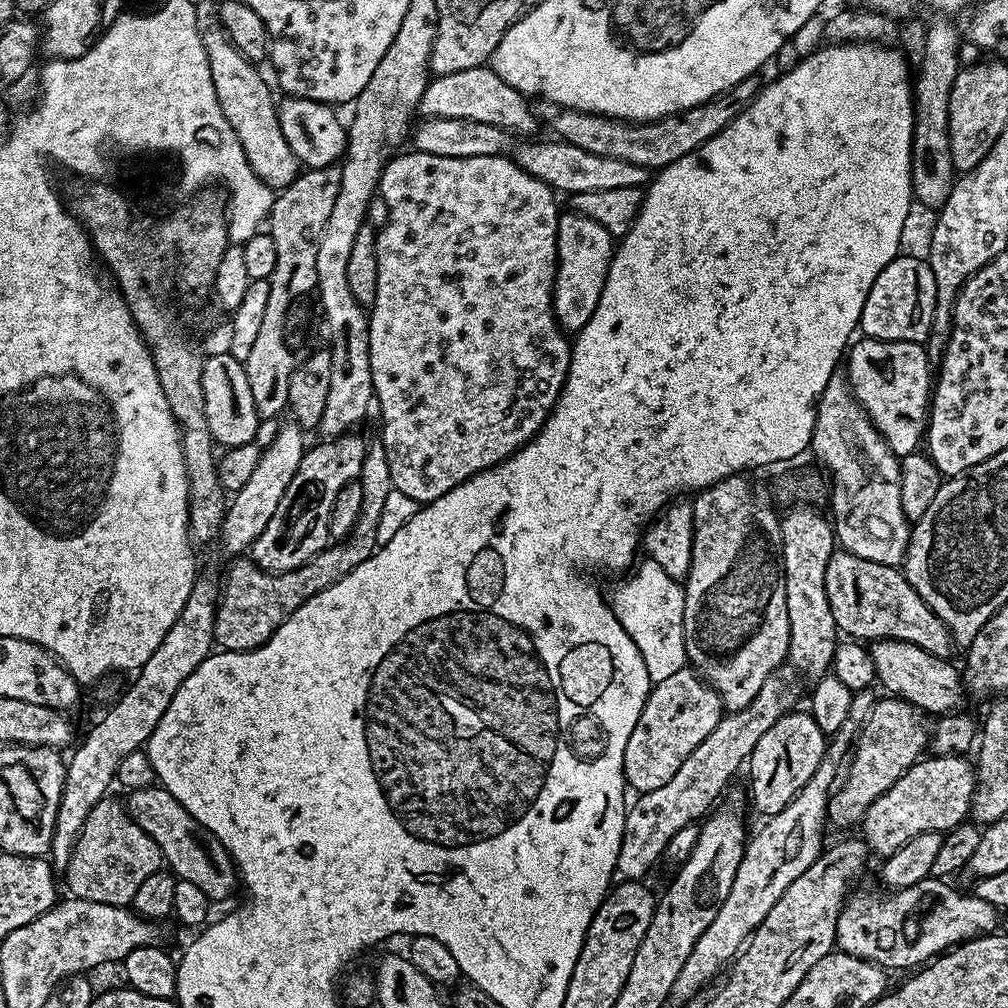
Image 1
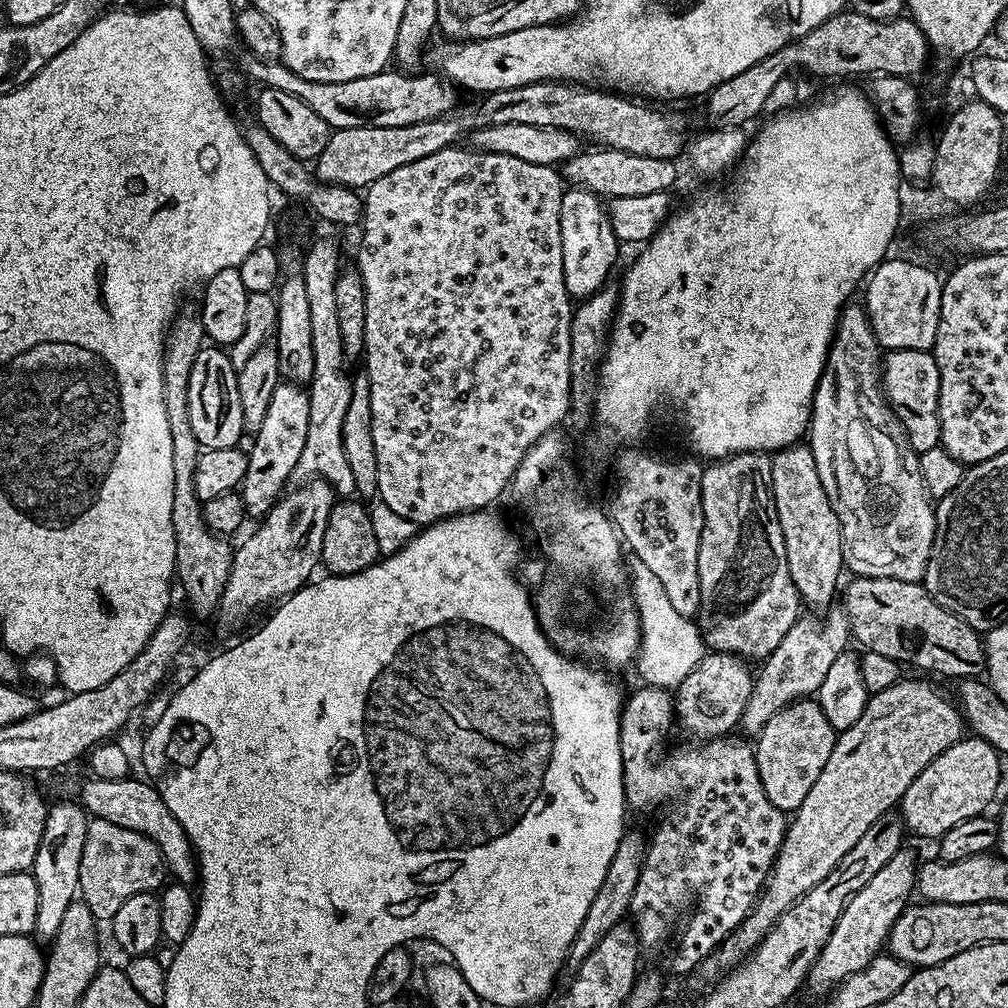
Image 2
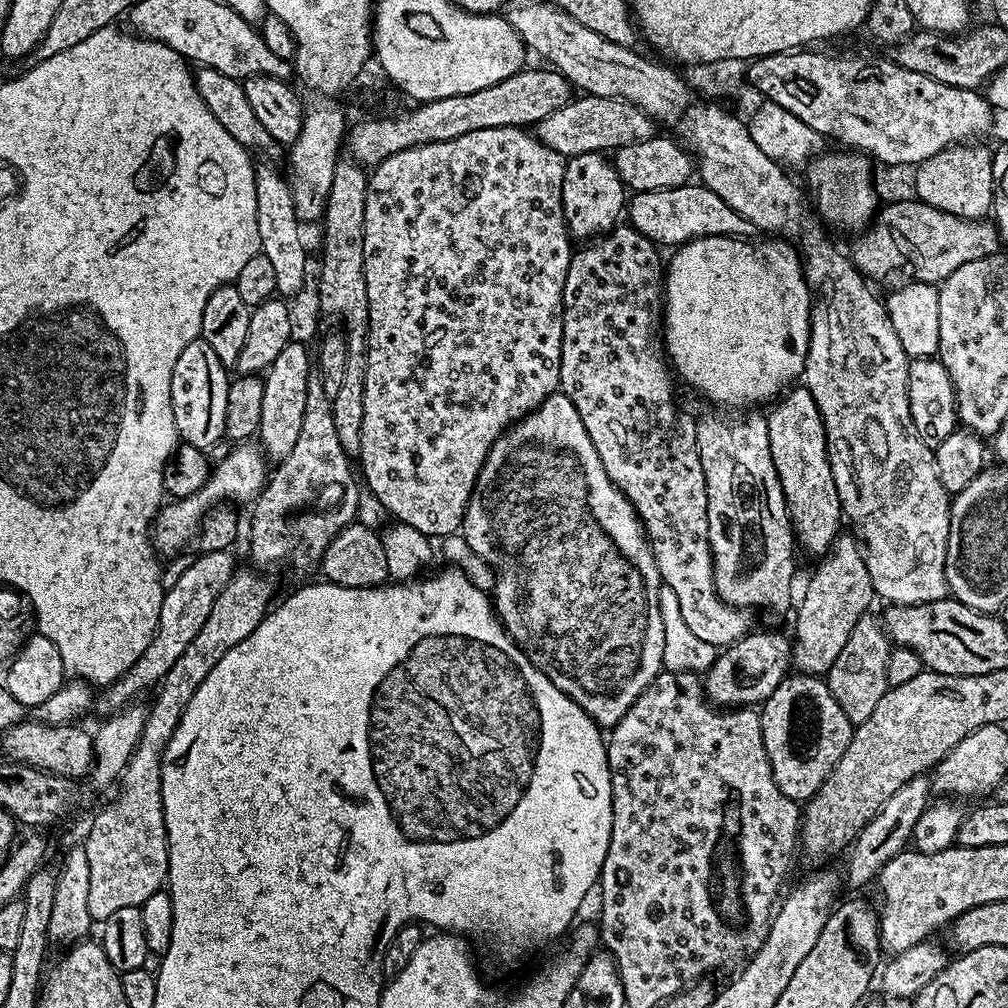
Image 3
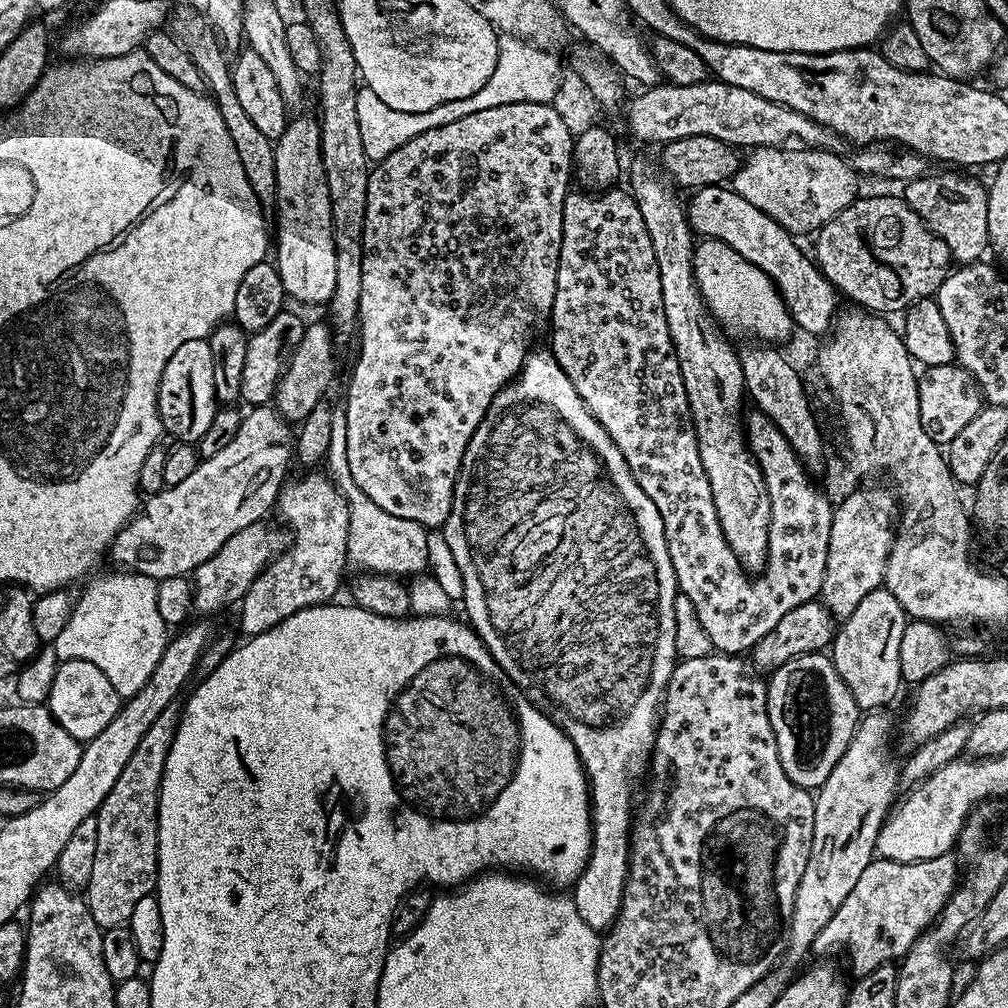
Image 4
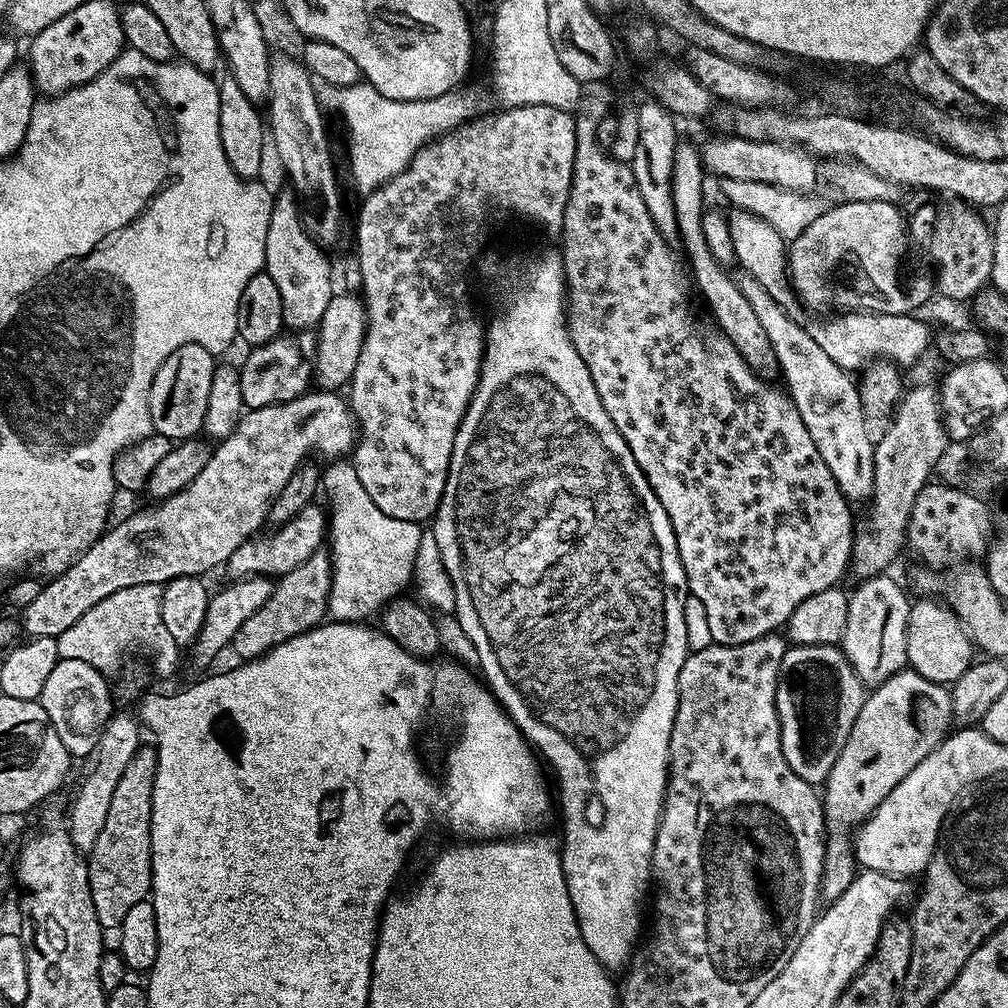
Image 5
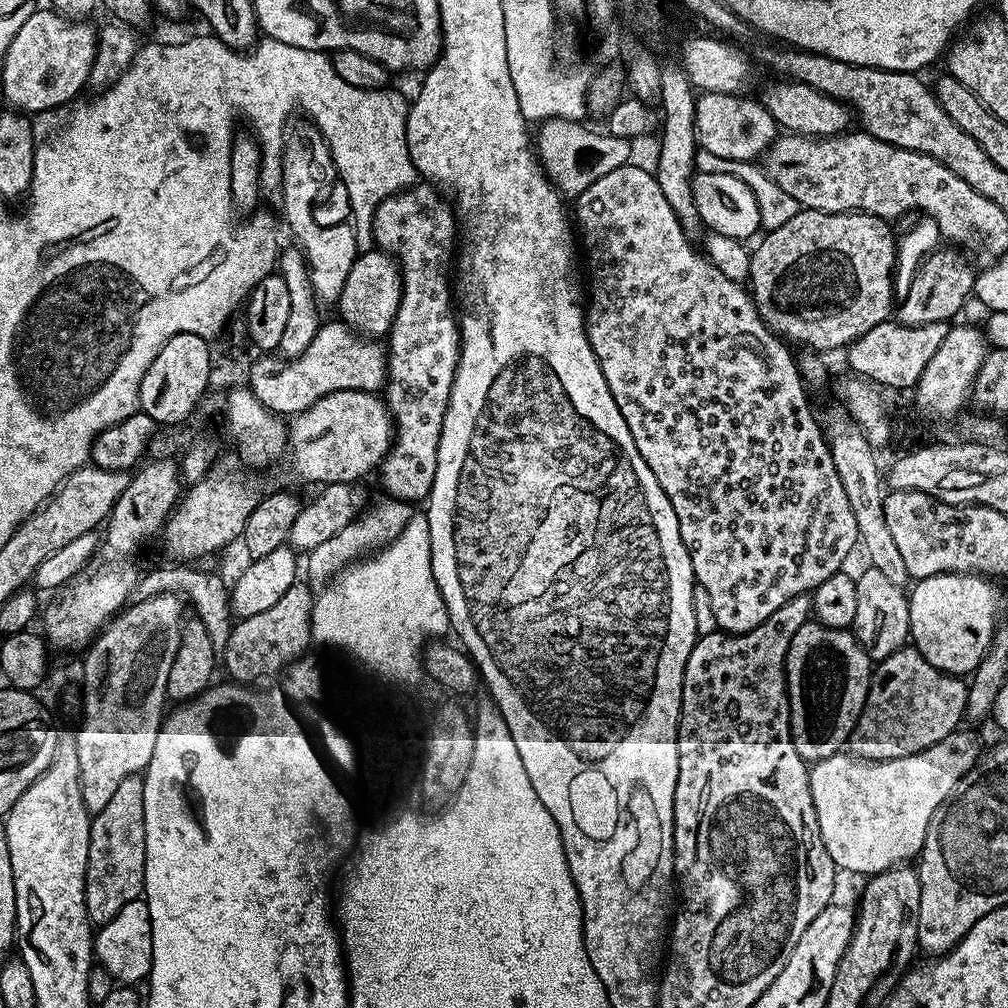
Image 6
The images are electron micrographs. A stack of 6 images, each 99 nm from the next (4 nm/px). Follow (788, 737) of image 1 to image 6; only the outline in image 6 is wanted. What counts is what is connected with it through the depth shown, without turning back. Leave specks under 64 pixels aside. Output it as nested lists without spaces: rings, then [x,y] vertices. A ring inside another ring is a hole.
[[[809,622],[794,634],[786,658],[784,673],[788,679],[788,705],[792,723],[792,741],[798,754],[806,762],[825,760],[841,751],[849,743],[852,731],[864,709],[868,688],[872,684],[874,662],[866,650],[856,641],[855,632],[847,628],[827,628],[819,622]]]

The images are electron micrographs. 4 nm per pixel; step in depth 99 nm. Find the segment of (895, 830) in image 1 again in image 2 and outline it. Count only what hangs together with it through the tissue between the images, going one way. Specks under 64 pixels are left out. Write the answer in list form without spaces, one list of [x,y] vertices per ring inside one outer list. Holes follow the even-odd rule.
[[[972,734],[961,738],[954,746],[942,750],[914,782],[910,790],[901,798],[898,813],[905,829],[916,836],[939,838],[954,826],[975,816],[983,816],[989,811],[988,803],[1000,788],[1001,753],[996,748]],[[969,739],[969,740],[968,740]]]

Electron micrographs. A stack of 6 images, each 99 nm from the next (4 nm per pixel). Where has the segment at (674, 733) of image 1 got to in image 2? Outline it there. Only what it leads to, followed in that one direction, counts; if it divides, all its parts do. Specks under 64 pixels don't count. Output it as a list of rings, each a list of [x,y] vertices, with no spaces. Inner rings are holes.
[[[709,651],[674,689],[679,727],[681,724],[690,735],[696,736],[692,738],[700,742],[729,735],[739,725],[746,710],[746,702],[750,702],[754,672],[748,666],[750,664],[747,659],[741,659],[734,653]]]

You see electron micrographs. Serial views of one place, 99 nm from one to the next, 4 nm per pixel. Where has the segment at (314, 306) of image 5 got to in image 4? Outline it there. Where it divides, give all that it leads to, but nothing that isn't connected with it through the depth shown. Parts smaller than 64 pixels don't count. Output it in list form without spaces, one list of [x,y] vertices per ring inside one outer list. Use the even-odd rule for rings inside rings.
[[[317,117],[293,119],[274,145],[277,162],[274,263],[280,271],[285,293],[291,299],[293,296],[304,304],[324,306],[334,294],[336,247],[332,233],[330,186],[326,186]]]

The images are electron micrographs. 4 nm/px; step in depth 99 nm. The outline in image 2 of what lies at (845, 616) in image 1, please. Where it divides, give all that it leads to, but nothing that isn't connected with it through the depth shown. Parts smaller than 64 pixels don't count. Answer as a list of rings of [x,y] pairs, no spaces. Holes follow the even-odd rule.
[[[858,576],[849,579],[842,592],[842,611],[848,618],[851,635],[861,644],[861,649],[874,654],[886,654],[886,658],[899,660],[901,665],[913,664],[924,672],[937,672],[940,676],[955,678],[976,678],[985,671],[984,641],[977,629],[971,628],[965,620],[946,610],[925,590],[923,583],[902,582],[898,578],[870,578]]]

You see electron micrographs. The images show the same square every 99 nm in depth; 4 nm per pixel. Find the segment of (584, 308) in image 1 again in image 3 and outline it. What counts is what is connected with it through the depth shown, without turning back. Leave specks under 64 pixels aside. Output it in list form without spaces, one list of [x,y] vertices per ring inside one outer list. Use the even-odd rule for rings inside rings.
[[[590,152],[567,159],[562,178],[562,208],[564,220],[567,222],[568,233],[573,239],[582,238],[581,240],[588,240],[605,232],[610,232],[617,227],[618,221],[626,208],[626,189],[616,172],[615,163],[605,153]]]

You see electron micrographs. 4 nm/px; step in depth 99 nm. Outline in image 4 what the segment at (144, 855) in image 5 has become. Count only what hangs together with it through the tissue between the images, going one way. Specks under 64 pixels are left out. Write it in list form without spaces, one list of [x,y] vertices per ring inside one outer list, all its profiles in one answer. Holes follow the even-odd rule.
[[[179,703],[166,706],[158,718],[142,734],[130,762],[118,774],[118,782],[96,811],[98,847],[94,853],[94,874],[86,889],[88,909],[101,930],[127,925],[134,905],[141,898],[156,891],[158,874],[158,810],[160,809],[160,783],[170,754],[170,746],[180,725]]]

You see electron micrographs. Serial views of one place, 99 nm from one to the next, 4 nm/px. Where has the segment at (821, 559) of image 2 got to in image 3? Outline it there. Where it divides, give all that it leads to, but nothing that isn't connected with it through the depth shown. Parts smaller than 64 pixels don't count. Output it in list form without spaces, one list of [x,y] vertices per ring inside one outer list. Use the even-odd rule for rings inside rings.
[[[803,386],[789,387],[771,408],[772,413],[768,412],[766,416],[770,453],[778,482],[782,486],[792,531],[800,548],[804,547],[815,558],[823,558],[832,551],[833,542],[841,535],[842,513],[838,486],[834,486],[834,474],[830,471],[822,414],[812,395]]]

